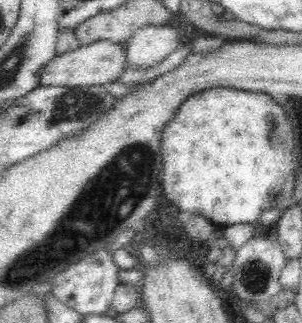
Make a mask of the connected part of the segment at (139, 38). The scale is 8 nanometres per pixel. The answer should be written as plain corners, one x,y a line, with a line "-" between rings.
145,25
125,42
129,66
151,68
179,45
179,33
171,25

